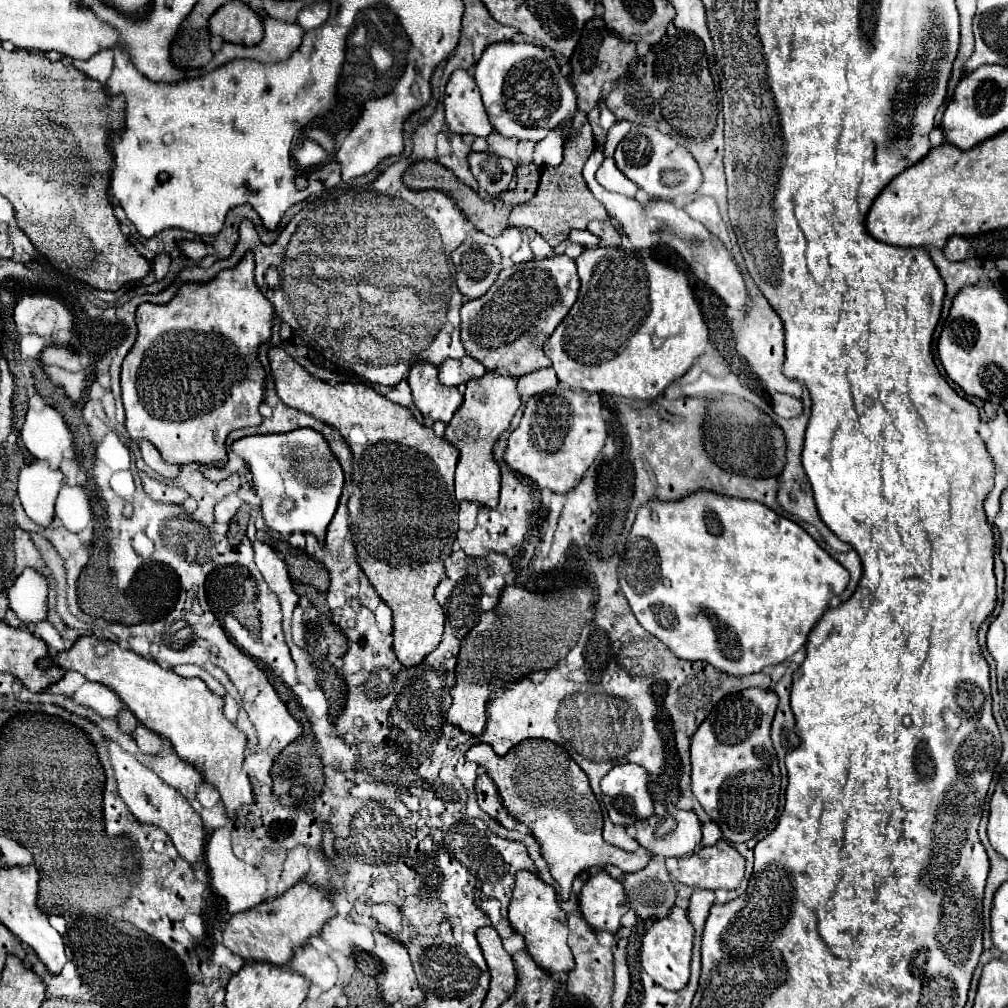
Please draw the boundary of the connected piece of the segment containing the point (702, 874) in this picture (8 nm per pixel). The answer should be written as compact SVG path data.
M725 840L679 860L679 882L709 890L735 890L745 874L745 858Z

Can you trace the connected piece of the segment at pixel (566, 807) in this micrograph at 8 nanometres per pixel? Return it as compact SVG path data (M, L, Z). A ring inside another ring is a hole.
M533 738L533 740L523 740L521 744L513 746L505 756L497 756L489 744L477 744L477 746L467 750L465 758L469 762L475 762L475 764L487 768L487 774L495 780L495 784L499 788L499 794L501 794L501 800L503 800L503 806L507 808L507 812L515 820L519 820L519 822L523 822L525 826L531 828L531 834L541 844L541 854L543 854L545 862L549 864L551 876L561 886L561 898L563 900L569 898L573 878L583 870L589 870L593 866L603 868L607 864L613 864L613 866L621 868L623 872L639 872L647 866L647 862L651 858L649 852L641 852L641 854L625 852L625 850L611 846L603 840L603 836L601 836L603 814L601 814L599 802L597 802L597 798L595 798L595 794L589 786L589 778L579 768L579 764L567 754L567 750L563 746L549 742L549 740Z

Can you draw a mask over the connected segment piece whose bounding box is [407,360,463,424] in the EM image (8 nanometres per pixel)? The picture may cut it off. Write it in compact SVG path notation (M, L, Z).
M415 362L409 370L407 382L413 392L415 406L425 418L449 422L453 412L463 404L463 394L455 386L439 382L439 368L431 362Z

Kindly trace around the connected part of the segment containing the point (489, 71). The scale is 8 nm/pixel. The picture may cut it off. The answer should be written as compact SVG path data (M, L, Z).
M499 42L487 46L475 64L475 82L493 128L505 138L539 142L553 130L569 130L577 112L573 84L561 74L551 52L537 44Z

